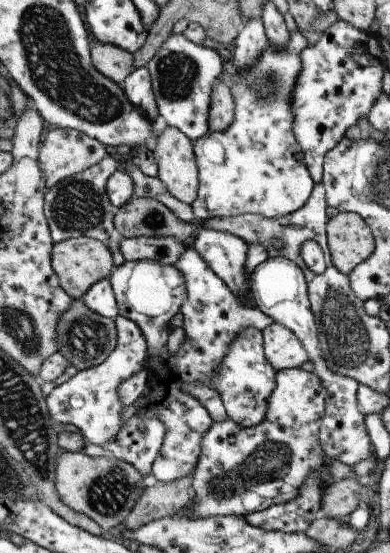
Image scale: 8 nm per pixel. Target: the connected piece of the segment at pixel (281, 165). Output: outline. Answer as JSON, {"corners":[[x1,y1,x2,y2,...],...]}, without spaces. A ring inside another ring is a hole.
{"corners":[[297,30,290,32,290,41,283,51,275,51,268,45,261,58,247,71,239,71,232,62,224,64,223,76,236,104,234,121,226,131,210,131,193,143,198,166,198,193,190,205,199,225,213,217,234,217,245,213,278,219,299,210,308,201,315,183,304,161,299,162,294,156,300,150,292,131,294,116,290,104,297,75,302,69,300,54,307,46,307,37]]}

